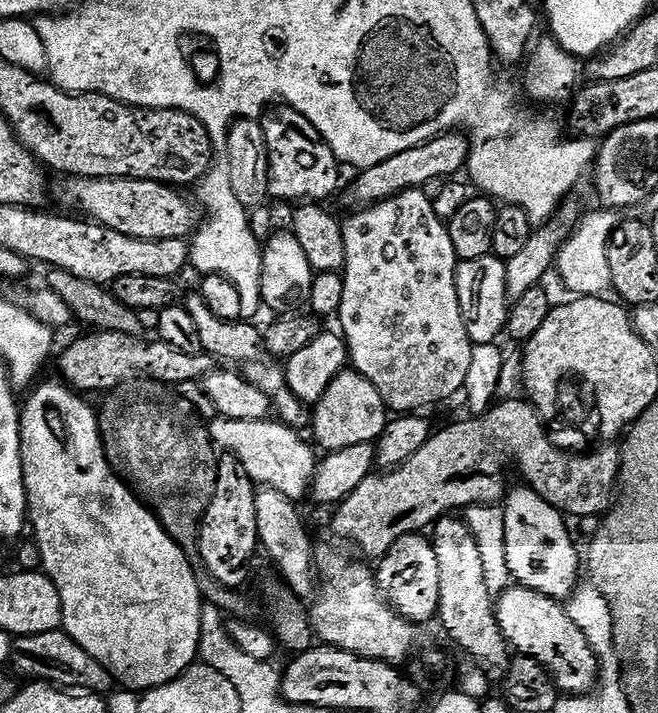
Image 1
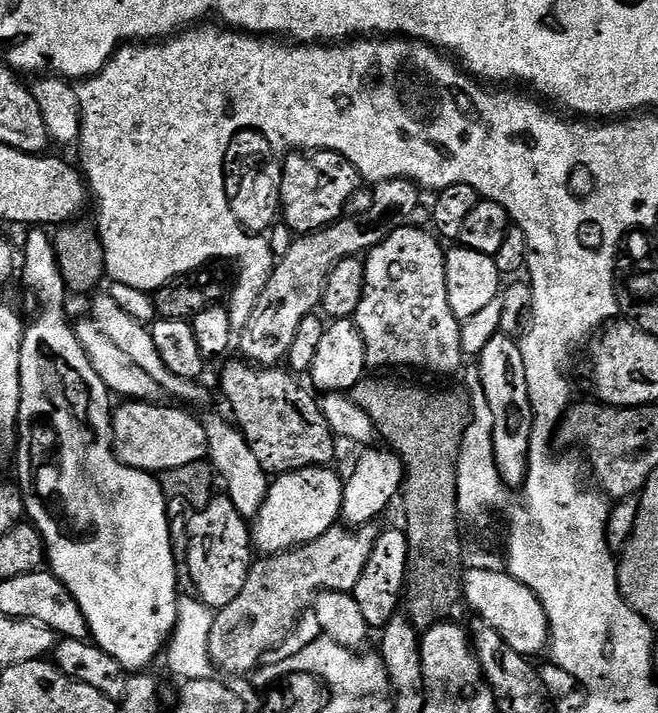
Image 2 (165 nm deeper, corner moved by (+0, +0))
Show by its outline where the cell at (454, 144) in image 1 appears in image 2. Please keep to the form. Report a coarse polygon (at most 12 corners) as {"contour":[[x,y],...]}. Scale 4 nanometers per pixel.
{"contour":[[411,180],[373,188],[368,220],[305,232],[273,263],[238,334],[245,361],[287,361],[332,267],[367,254],[422,204]]}

